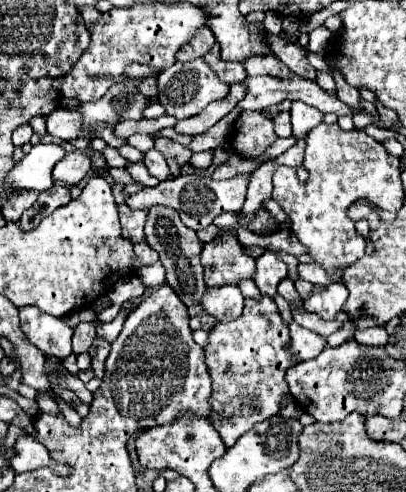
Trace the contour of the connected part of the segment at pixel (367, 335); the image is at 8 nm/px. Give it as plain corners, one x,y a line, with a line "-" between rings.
375,326
375,328
355,332
353,338
365,346
385,346
387,344
387,330
383,326

